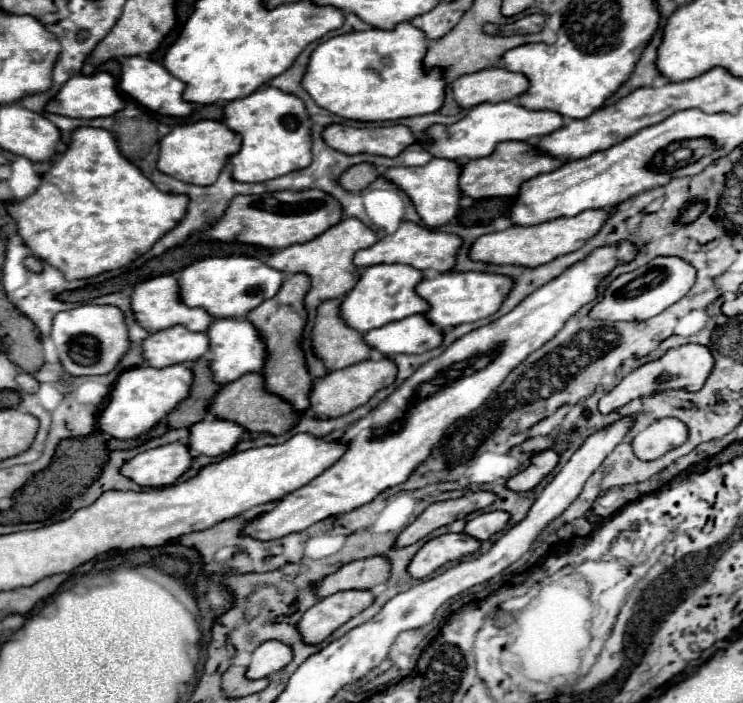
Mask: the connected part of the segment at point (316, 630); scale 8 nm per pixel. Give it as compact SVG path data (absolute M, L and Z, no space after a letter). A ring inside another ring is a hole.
M344 590L316 602L300 620L300 632L310 644L328 638L336 628L366 610L374 602L372 590Z

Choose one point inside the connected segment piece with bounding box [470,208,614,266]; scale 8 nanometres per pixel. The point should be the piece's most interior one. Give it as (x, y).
(524, 245)

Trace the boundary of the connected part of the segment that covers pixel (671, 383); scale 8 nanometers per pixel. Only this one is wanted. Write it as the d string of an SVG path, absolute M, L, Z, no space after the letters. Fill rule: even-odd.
M684 344L680 348L668 350L662 358L648 362L640 368L636 368L634 372L630 372L614 390L610 390L606 396L600 398L598 402L598 410L602 414L610 414L612 410L636 400L636 398L646 398L664 390L686 390L686 392L698 392L704 388L706 380L710 378L714 370L714 354L708 346L700 346L700 344Z

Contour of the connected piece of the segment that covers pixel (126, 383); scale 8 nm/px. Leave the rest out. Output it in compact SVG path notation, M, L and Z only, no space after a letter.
M174 364L168 368L136 368L126 370L116 380L110 400L98 418L102 432L114 438L128 440L136 438L150 428L154 428L162 418L166 418L184 398L188 398L192 388L192 370L184 364Z

